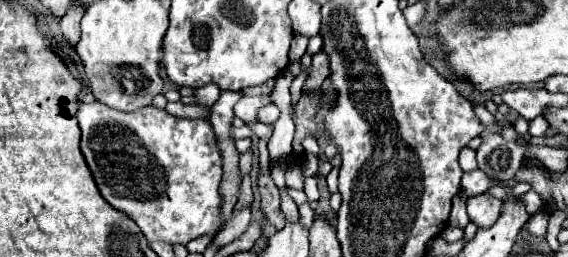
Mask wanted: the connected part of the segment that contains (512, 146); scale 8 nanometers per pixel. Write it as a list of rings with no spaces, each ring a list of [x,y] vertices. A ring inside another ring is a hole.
[[[473,104],[473,109],[485,125],[481,134],[481,146],[477,148],[479,170],[483,170],[493,180],[507,182],[519,170],[527,148],[517,142],[505,142],[501,138],[501,132],[497,132],[497,124],[489,122],[489,119],[495,118],[484,106]]]

